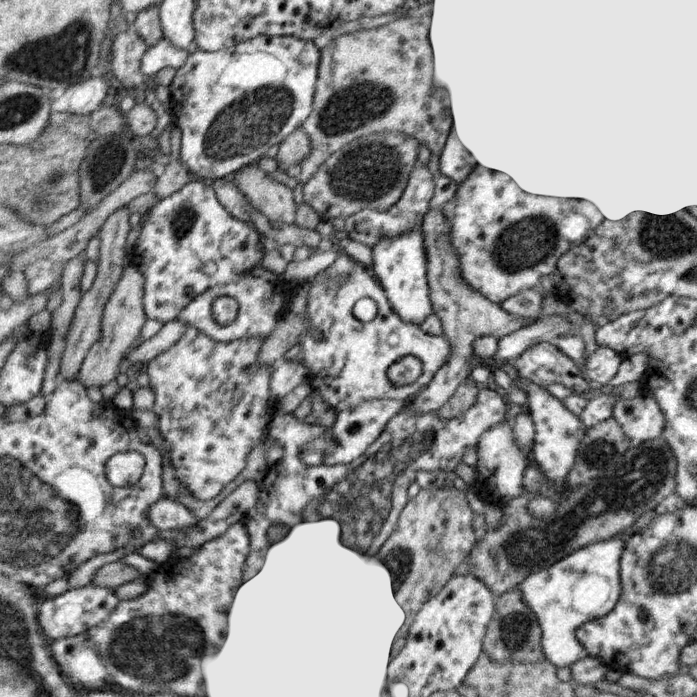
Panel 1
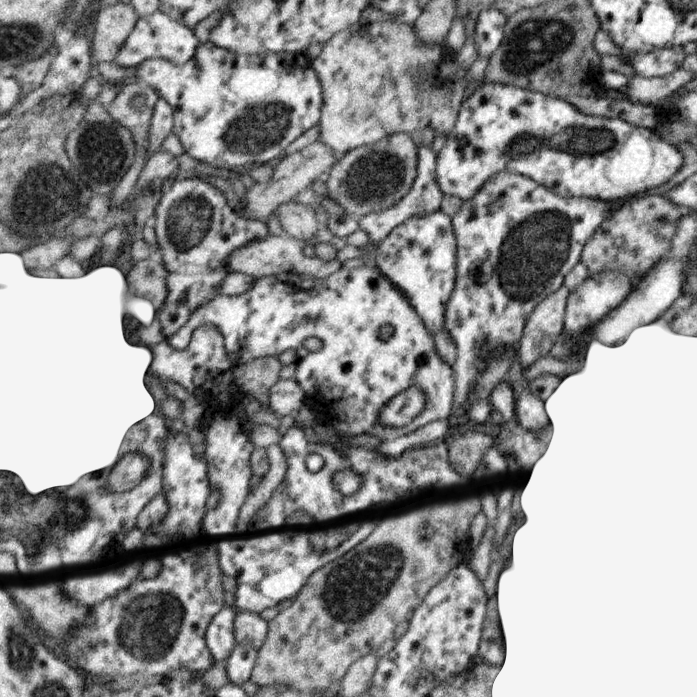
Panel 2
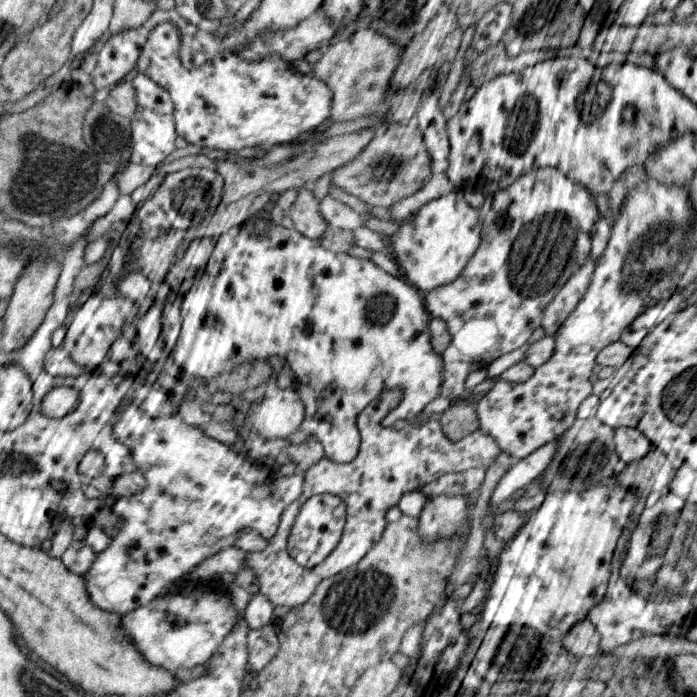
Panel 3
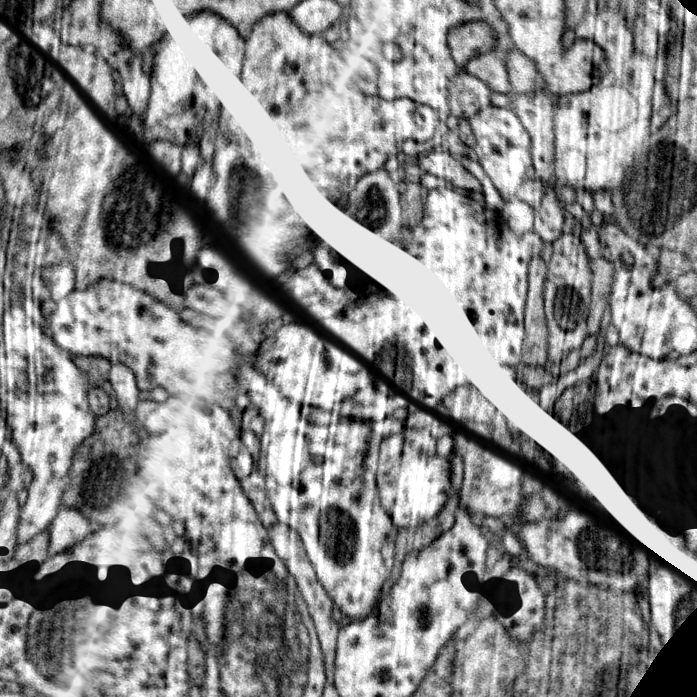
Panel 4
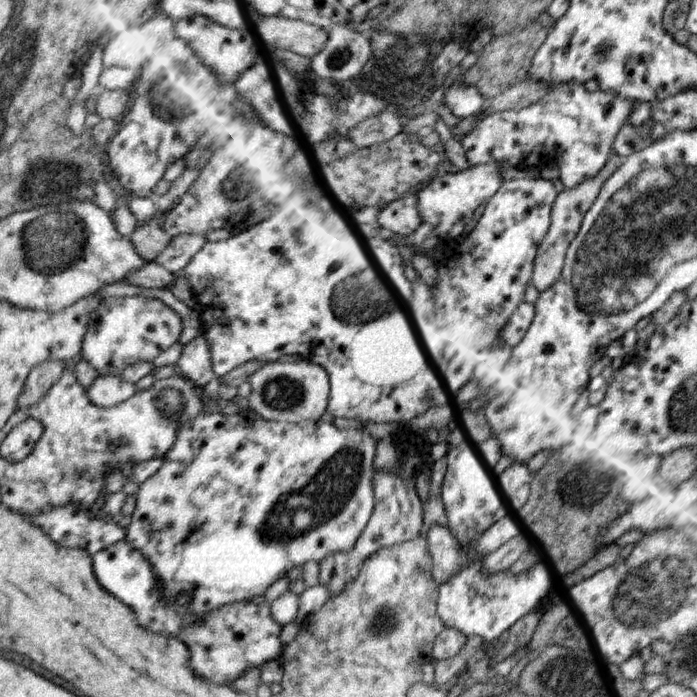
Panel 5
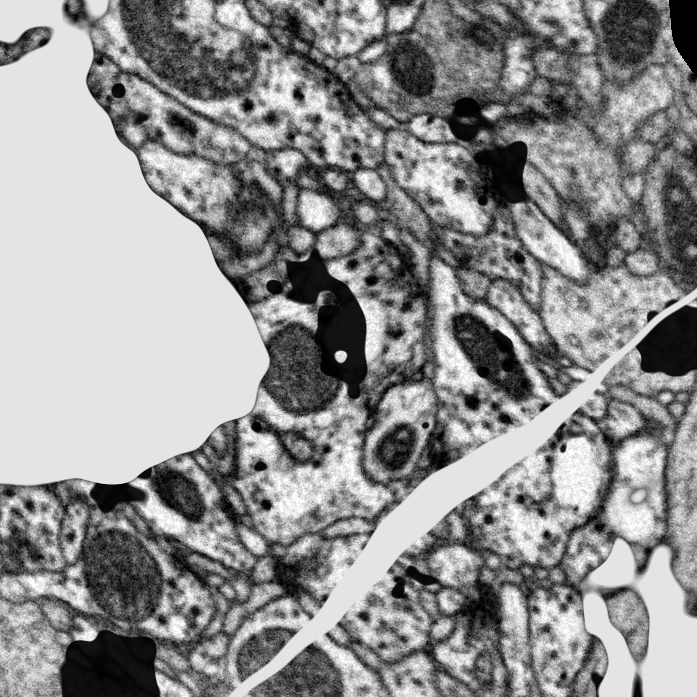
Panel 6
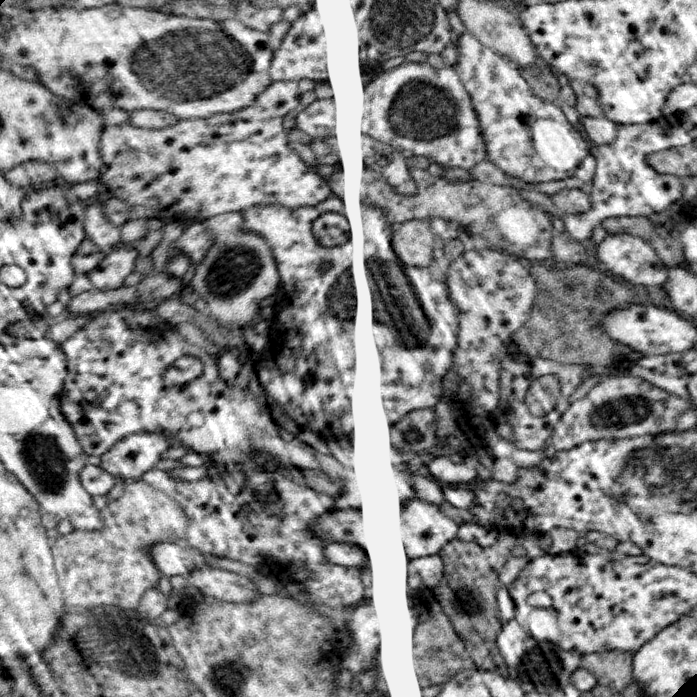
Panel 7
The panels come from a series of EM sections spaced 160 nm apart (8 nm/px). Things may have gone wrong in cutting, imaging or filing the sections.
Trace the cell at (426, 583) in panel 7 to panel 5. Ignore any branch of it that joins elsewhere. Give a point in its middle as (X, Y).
(513, 488)

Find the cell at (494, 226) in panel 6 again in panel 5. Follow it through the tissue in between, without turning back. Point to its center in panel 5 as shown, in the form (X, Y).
(434, 512)

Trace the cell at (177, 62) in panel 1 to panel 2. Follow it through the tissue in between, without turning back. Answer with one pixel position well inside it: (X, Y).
(161, 37)

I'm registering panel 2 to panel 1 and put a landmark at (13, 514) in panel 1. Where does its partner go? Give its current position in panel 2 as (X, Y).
(23, 526)

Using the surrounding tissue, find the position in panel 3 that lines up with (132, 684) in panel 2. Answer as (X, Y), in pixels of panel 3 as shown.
(131, 692)

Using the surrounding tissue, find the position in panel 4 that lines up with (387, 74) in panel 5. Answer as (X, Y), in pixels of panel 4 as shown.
(572, 535)

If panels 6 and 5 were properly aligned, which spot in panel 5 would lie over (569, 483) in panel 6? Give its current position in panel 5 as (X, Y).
(221, 547)

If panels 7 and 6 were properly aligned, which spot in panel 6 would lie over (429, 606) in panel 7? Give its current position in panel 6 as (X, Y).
(451, 94)

